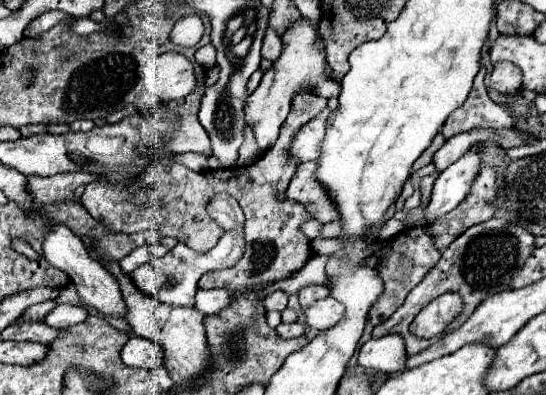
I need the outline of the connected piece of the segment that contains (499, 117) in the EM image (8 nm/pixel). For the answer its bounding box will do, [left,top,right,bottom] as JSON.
[441,69,515,139]

